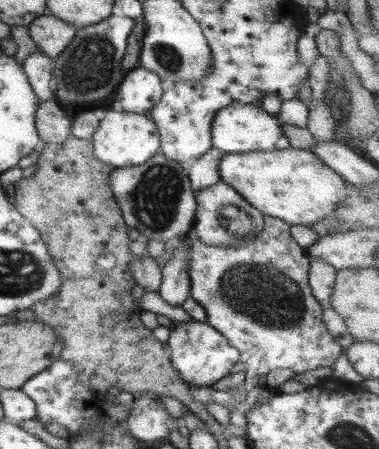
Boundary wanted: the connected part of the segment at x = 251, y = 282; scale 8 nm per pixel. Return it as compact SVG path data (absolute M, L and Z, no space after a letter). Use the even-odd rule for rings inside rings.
M264 216L263 229L238 248L205 245L195 237L188 241L186 247L188 247L186 274L190 281L189 297L203 308L206 313L206 323L238 351L238 361L245 363L246 366L244 400L234 404L234 409L229 411L228 415L229 423L245 428L244 413L255 403L265 388L263 379L266 378L267 372L285 368L298 374L317 367L330 368L343 350L327 332L325 324L321 321L322 307L312 296L308 286L309 257L306 250L291 238L289 226L283 220Z

